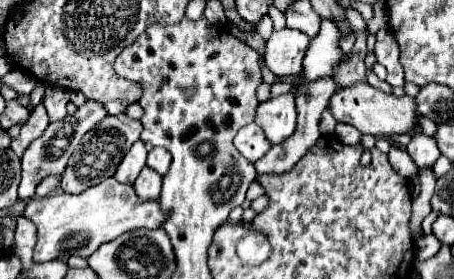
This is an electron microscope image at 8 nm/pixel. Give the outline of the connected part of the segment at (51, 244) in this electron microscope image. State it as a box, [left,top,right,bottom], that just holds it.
[21,178,165,262]

